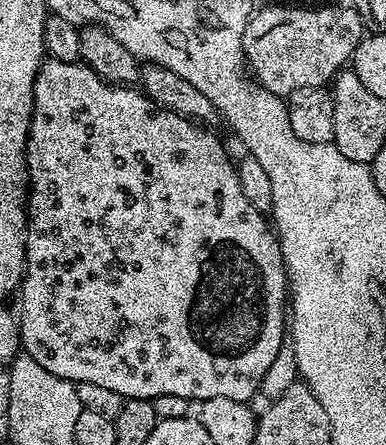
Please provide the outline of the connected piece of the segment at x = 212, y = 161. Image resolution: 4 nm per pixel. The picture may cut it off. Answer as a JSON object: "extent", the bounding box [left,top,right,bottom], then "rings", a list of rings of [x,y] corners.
{"extent":[18,58,290,402],"rings":[[[48,58],[48,59],[45,59],[45,61],[44,61],[44,63],[43,63],[43,64],[41,64],[41,65],[40,65],[40,69],[39,69],[39,70],[38,70],[38,74],[37,74],[37,75],[36,75],[36,77],[35,77],[35,78],[34,78],[34,106],[33,106],[33,107],[32,107],[32,121],[31,121],[31,122],[30,122],[30,130],[29,130],[29,131],[28,131],[28,145],[27,145],[27,146],[26,146],[26,162],[27,162],[27,163],[28,163],[28,179],[29,179],[29,182],[28,182],[28,206],[27,206],[27,209],[28,209],[28,235],[27,235],[27,236],[25,236],[25,237],[24,237],[24,277],[22,277],[22,279],[21,279],[21,280],[20,280],[20,287],[19,287],[19,289],[18,289],[18,297],[19,297],[19,296],[20,296],[20,312],[19,312],[19,308],[18,308],[18,327],[19,327],[19,330],[20,330],[20,347],[21,347],[21,349],[22,349],[22,352],[23,352],[23,355],[26,355],[26,356],[29,356],[29,357],[30,357],[30,358],[34,358],[34,362],[38,362],[38,366],[42,366],[42,367],[43,367],[43,368],[45,368],[45,369],[46,369],[46,370],[50,370],[50,374],[58,374],[58,378],[66,378],[66,379],[67,379],[67,380],[71,380],[71,381],[72,381],[72,383],[73,383],[73,384],[75,384],[75,385],[77,385],[77,384],[81,384],[81,383],[82,383],[82,382],[94,382],[94,386],[102,386],[102,387],[104,387],[104,388],[105,388],[105,389],[106,389],[106,390],[114,390],[114,394],[118,394],[118,395],[119,395],[119,396],[123,396],[123,397],[124,397],[124,399],[125,399],[125,400],[151,400],[151,401],[152,401],[152,400],[153,400],[153,399],[154,399],[154,398],[158,398],[158,397],[159,397],[159,396],[161,396],[161,395],[162,395],[162,394],[178,394],[178,398],[186,398],[186,399],[187,399],[187,400],[189,400],[189,401],[190,401],[190,402],[199,402],[199,401],[201,401],[201,400],[209,400],[209,399],[210,399],[210,398],[234,398],[234,399],[235,399],[235,400],[242,400],[242,401],[245,401],[245,402],[248,402],[248,401],[251,401],[251,399],[250,399],[250,398],[251,398],[251,396],[252,396],[252,395],[254,395],[254,394],[255,394],[255,392],[256,392],[256,391],[258,391],[258,390],[259,390],[259,388],[260,388],[260,387],[262,387],[262,386],[263,386],[263,384],[264,384],[264,379],[266,379],[266,378],[267,378],[267,376],[268,376],[268,371],[270,371],[270,370],[271,370],[271,368],[272,368],[272,367],[274,367],[274,366],[275,366],[275,364],[276,364],[276,359],[278,359],[278,358],[279,358],[279,356],[280,356],[280,347],[282,347],[282,346],[283,346],[283,344],[284,344],[284,347],[285,347],[285,344],[286,344],[286,301],[287,301],[287,300],[288,300],[288,299],[289,299],[289,296],[290,296],[290,285],[289,285],[289,283],[288,283],[288,271],[287,271],[287,270],[286,270],[286,269],[284,269],[284,259],[283,259],[283,258],[282,258],[282,250],[281,250],[281,249],[280,249],[280,241],[279,241],[279,240],[277,240],[277,239],[276,239],[276,234],[275,234],[275,231],[273,231],[273,229],[272,229],[272,228],[271,228],[271,227],[270,227],[270,224],[269,224],[269,221],[268,221],[268,220],[267,220],[267,219],[266,219],[266,216],[265,216],[265,213],[262,213],[262,212],[259,212],[259,211],[258,211],[258,210],[254,210],[254,206],[250,206],[250,202],[249,202],[249,200],[248,200],[248,199],[247,199],[247,198],[246,198],[246,194],[242,194],[242,182],[238,182],[238,174],[237,174],[237,173],[236,173],[236,164],[235,164],[235,163],[234,163],[234,160],[231,160],[231,158],[230,158],[230,157],[228,157],[228,152],[227,152],[227,150],[226,150],[226,149],[224,149],[224,148],[223,148],[223,146],[222,146],[222,145],[220,145],[220,140],[219,140],[219,138],[218,138],[218,137],[216,137],[216,136],[215,136],[215,134],[214,134],[214,133],[212,133],[212,132],[207,132],[207,130],[206,130],[206,129],[204,129],[204,128],[207,128],[207,127],[204,127],[204,126],[201,126],[201,125],[200,125],[200,124],[199,124],[199,123],[196,123],[196,122],[193,122],[193,121],[190,121],[190,120],[188,120],[188,119],[186,119],[186,118],[185,118],[185,117],[184,117],[184,116],[179,116],[179,114],[178,114],[178,113],[176,113],[176,112],[171,112],[171,111],[170,111],[170,110],[168,110],[168,109],[166,109],[166,108],[160,108],[160,107],[159,107],[159,105],[157,105],[157,104],[156,104],[156,103],[155,103],[155,102],[154,102],[154,101],[152,101],[152,100],[151,100],[151,99],[150,99],[150,97],[148,97],[148,95],[147,95],[147,94],[145,94],[145,93],[144,93],[144,91],[142,91],[142,90],[141,90],[141,89],[140,89],[140,88],[139,88],[139,87],[136,87],[136,86],[125,86],[125,85],[123,85],[123,84],[112,84],[112,83],[111,83],[111,82],[109,82],[109,81],[108,81],[108,80],[104,80],[104,79],[103,79],[103,78],[101,78],[101,77],[100,77],[100,75],[99,75],[99,74],[98,74],[98,73],[97,73],[97,72],[95,72],[95,71],[94,71],[94,69],[93,69],[93,68],[90,68],[90,67],[88,67],[88,65],[87,65],[87,64],[85,64],[85,63],[83,63],[83,62],[77,62],[77,61],[60,61],[60,60],[56,60],[56,59],[53,59],[53,58]]]}

